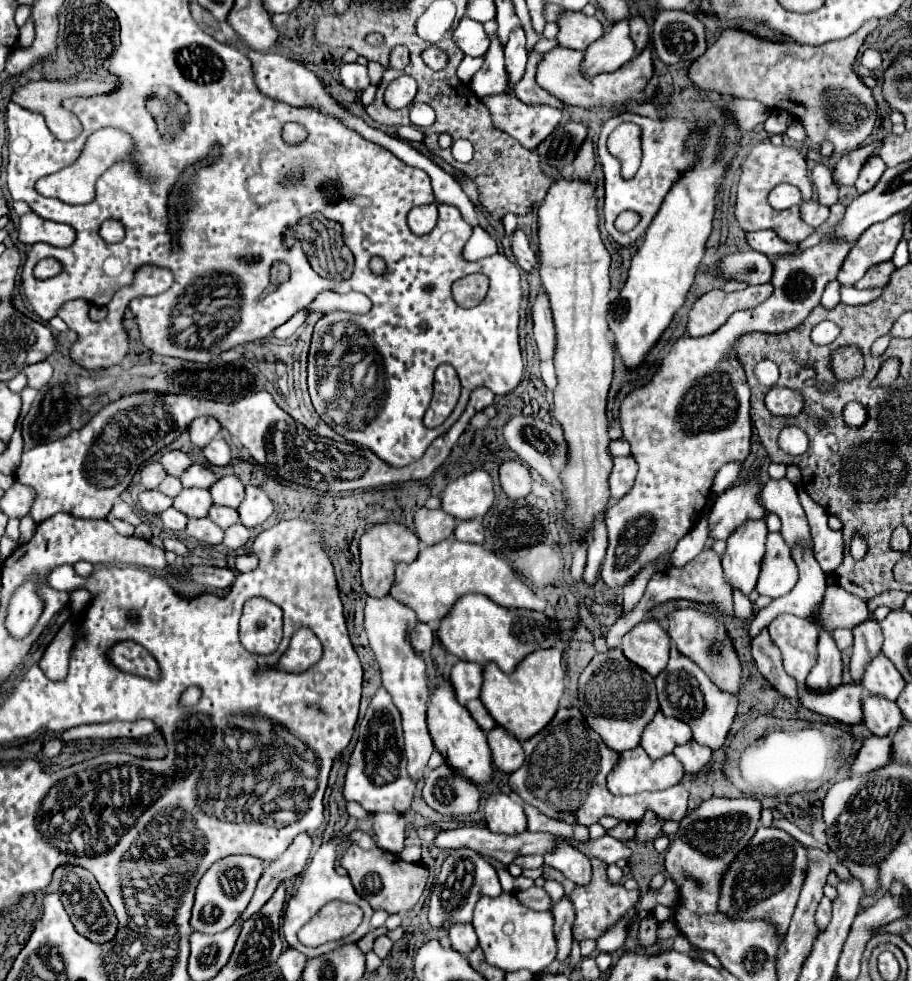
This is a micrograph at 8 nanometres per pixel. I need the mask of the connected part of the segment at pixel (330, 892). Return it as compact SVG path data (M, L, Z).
M355 830L345 837L333 838L333 840L329 840L327 844L321 844L321 848L313 854L309 866L305 868L305 872L303 872L303 880L301 880L301 884L299 884L295 896L291 896L291 900L287 902L285 916L283 916L283 934L285 934L285 940L289 942L289 946L291 946L291 948L297 948L297 950L303 952L305 956L321 956L321 954L325 954L325 952L329 952L329 950L333 950L333 948L337 946L337 942L327 942L327 944L323 944L323 946L319 946L319 948L307 948L307 946L303 946L303 944L299 942L299 938L297 938L299 928L301 928L305 922L309 922L309 918L315 916L317 910L319 910L323 904L327 904L329 900L345 900L345 902L353 902L353 904L357 904L357 906L365 912L365 918L363 918L361 926L359 926L353 934L349 934L349 936L345 936L343 940L339 940L339 944L357 942L359 938L363 938L363 936L369 932L369 920L371 920L373 908L369 906L369 902L365 902L365 900L355 892L355 888L353 888L353 884L351 884L351 880L349 880L347 876L339 876L339 874L335 872L337 846L339 846L341 842L345 842L345 839L352 839L355 844L364 850L370 850L377 847L375 839L370 834L361 830Z

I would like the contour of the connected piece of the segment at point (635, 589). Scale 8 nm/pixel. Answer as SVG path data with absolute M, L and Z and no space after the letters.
M643 568L641 576L637 576L637 580L633 580L633 584L627 584L623 588L623 614L631 612L637 606L639 598L645 592L645 584L649 582L649 576L653 576L653 572L657 572L657 570L659 568Z

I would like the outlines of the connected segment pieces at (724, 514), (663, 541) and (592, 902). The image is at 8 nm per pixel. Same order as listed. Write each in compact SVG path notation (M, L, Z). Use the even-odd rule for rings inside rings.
M759 472L751 478L727 488L713 504L709 514L709 534L719 540L727 540L733 528L739 528L745 520L759 520L765 516L765 510L759 502L761 480Z
M819 242L797 258L775 260L771 278L775 290L765 304L735 312L713 334L701 338L679 336L651 382L625 396L619 408L619 424L623 438L631 444L639 472L633 488L605 512L609 546L599 574L609 588L625 586L646 563L660 556L665 560L663 567L671 568L670 556L677 542L695 526L709 502L717 470L749 456L751 392L729 346L745 332L779 334L801 324L819 304L827 282L837 278L849 250L851 244ZM629 558L635 558L631 565Z
M597 858L591 859L592 864L592 880L589 888L581 888L577 884L573 884L571 880L567 880L565 876L543 876L545 880L557 880L563 884L565 894L569 898L573 898L575 910L577 910L577 920L573 926L573 938L575 940L585 940L585 938L599 938L601 934L605 934L617 920L621 920L631 908L635 908L637 900L639 900L639 890L625 890L621 884L611 884L607 880L607 864Z

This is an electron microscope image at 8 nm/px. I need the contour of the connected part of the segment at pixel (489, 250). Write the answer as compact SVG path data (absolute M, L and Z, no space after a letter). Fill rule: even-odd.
M477 226L473 230L471 240L467 240L467 244L463 248L463 258L475 262L475 260L487 258L487 256L491 256L495 252L497 252L497 242L491 240L491 236L481 226Z

